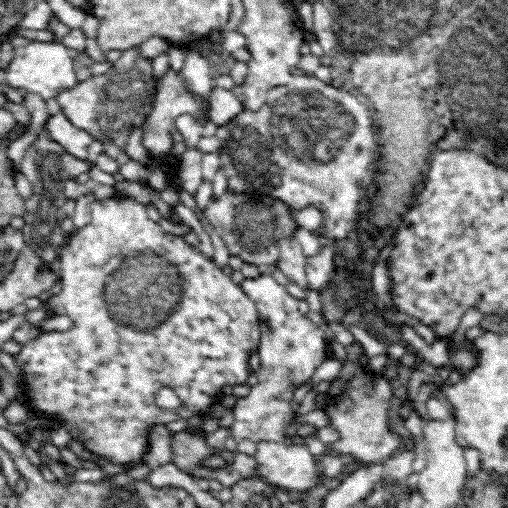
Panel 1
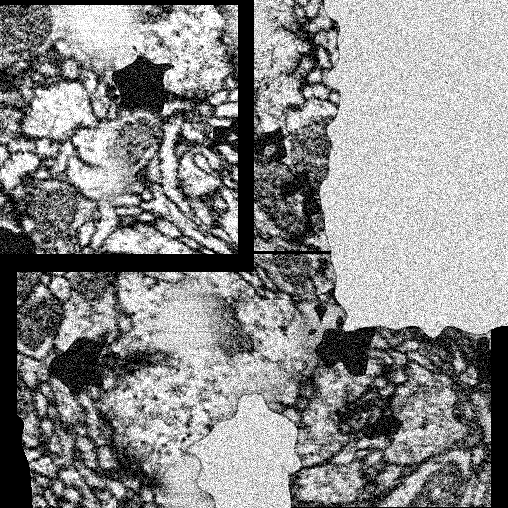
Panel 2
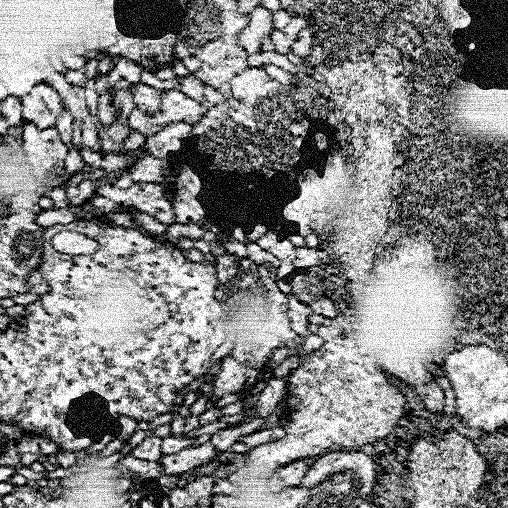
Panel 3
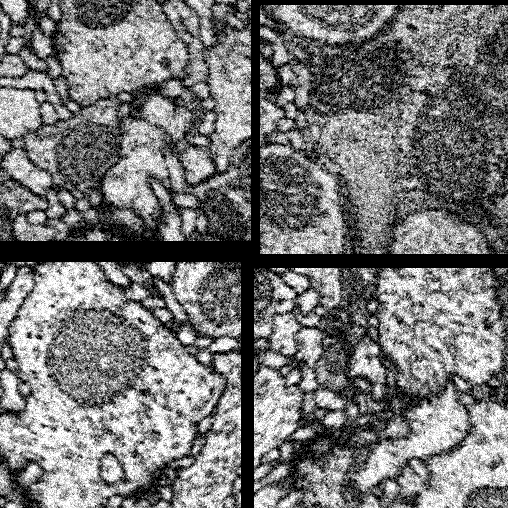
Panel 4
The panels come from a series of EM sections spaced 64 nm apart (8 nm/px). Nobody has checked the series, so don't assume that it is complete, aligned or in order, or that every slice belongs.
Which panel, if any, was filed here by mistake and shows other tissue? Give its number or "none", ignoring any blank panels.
none

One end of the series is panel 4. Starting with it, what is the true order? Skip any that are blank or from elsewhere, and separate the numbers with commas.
4, 1, 2, 3

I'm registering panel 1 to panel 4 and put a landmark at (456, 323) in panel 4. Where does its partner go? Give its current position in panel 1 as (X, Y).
(489, 254)

